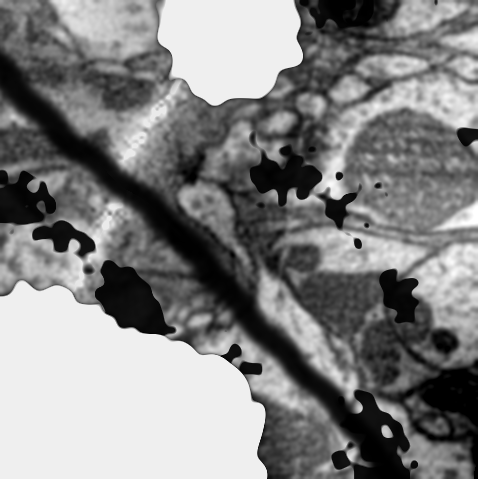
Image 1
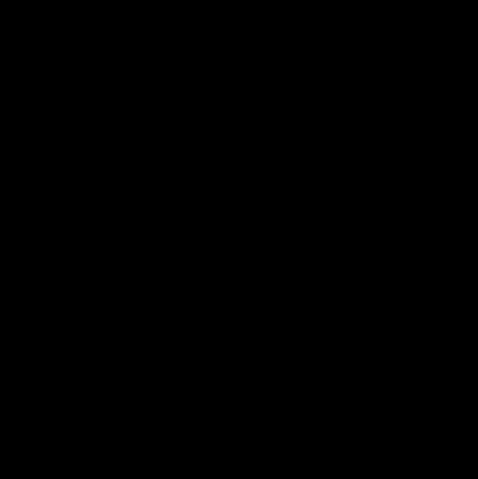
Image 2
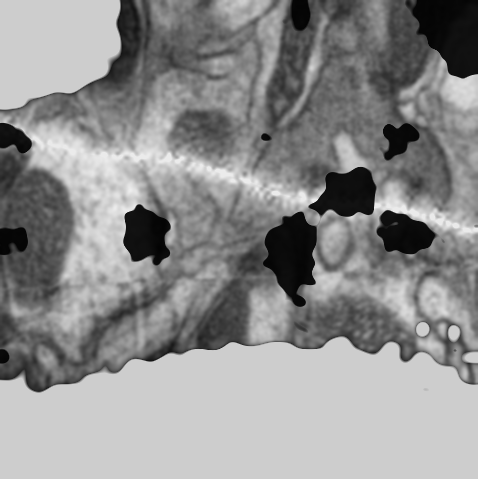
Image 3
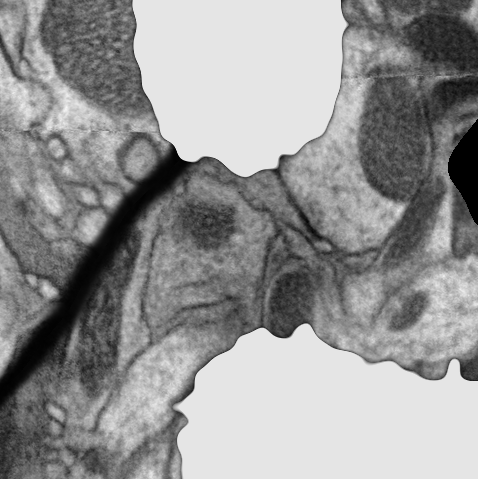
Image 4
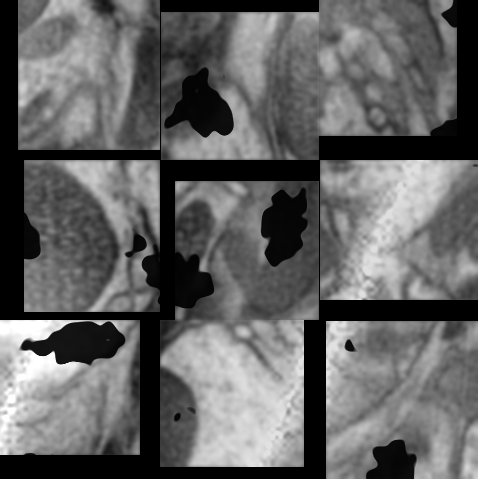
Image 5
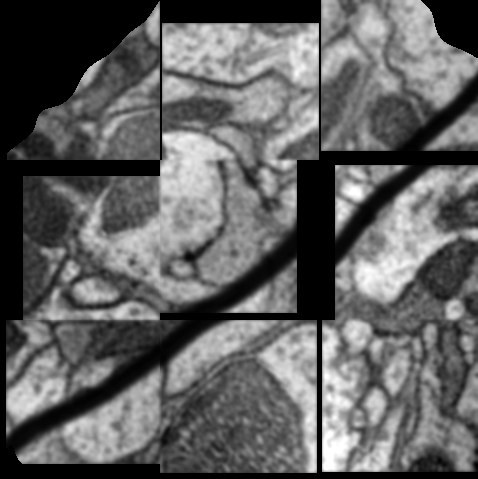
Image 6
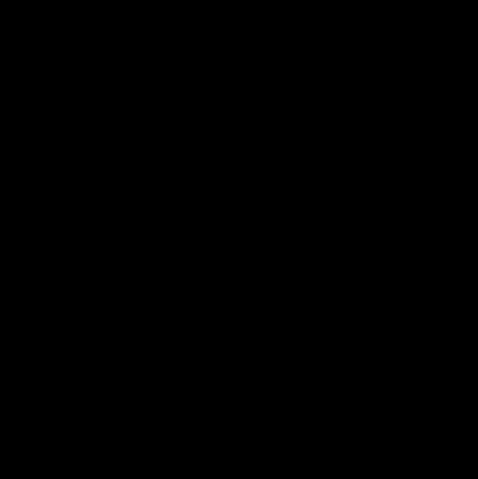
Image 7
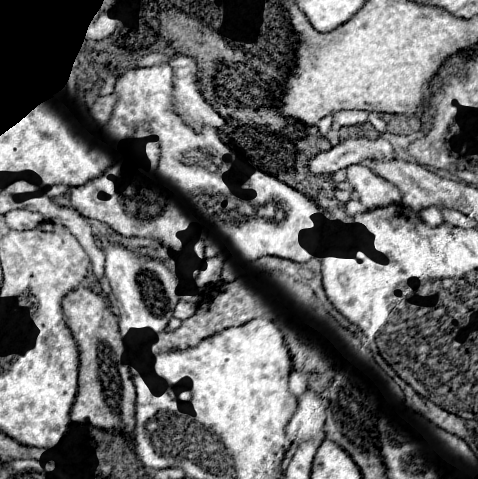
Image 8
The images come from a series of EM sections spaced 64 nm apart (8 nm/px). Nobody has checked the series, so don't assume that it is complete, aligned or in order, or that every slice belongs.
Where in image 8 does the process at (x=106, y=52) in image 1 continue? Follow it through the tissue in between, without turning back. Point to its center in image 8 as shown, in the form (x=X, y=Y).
(x=329, y=3)

